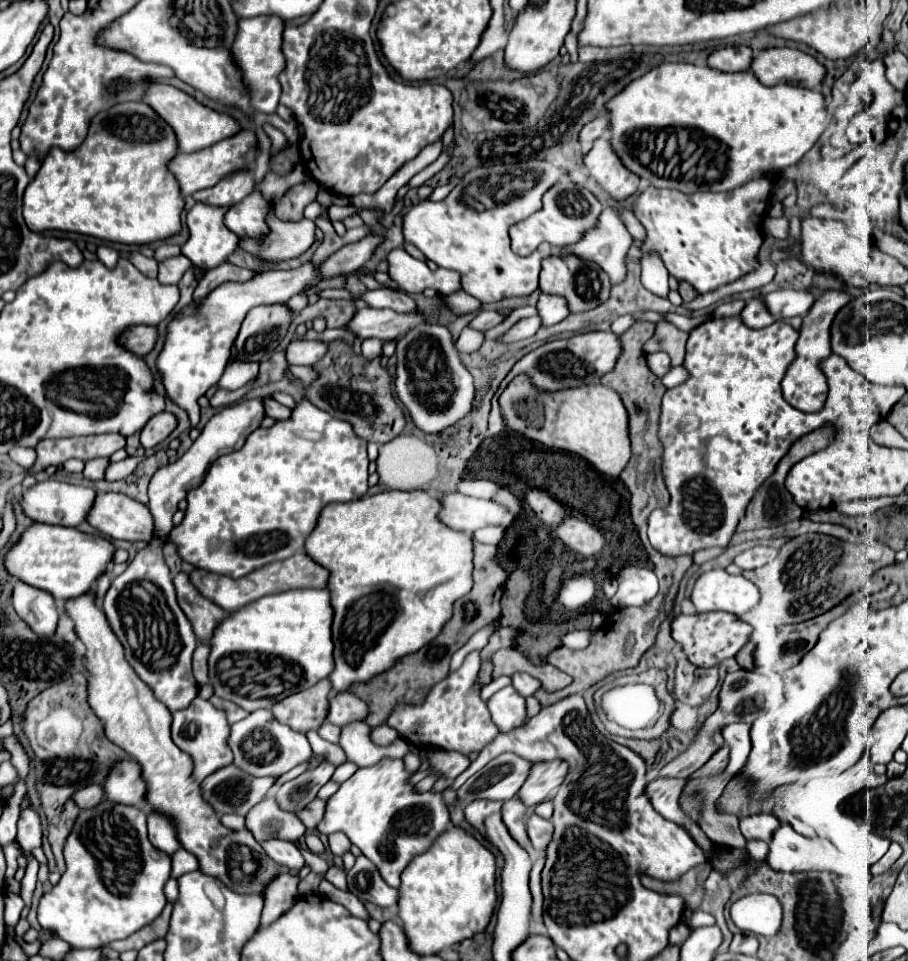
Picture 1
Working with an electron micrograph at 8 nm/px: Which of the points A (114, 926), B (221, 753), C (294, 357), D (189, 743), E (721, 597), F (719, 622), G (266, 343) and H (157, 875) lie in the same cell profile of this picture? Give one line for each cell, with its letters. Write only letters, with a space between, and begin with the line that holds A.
A H
B D
C
E
F
G

